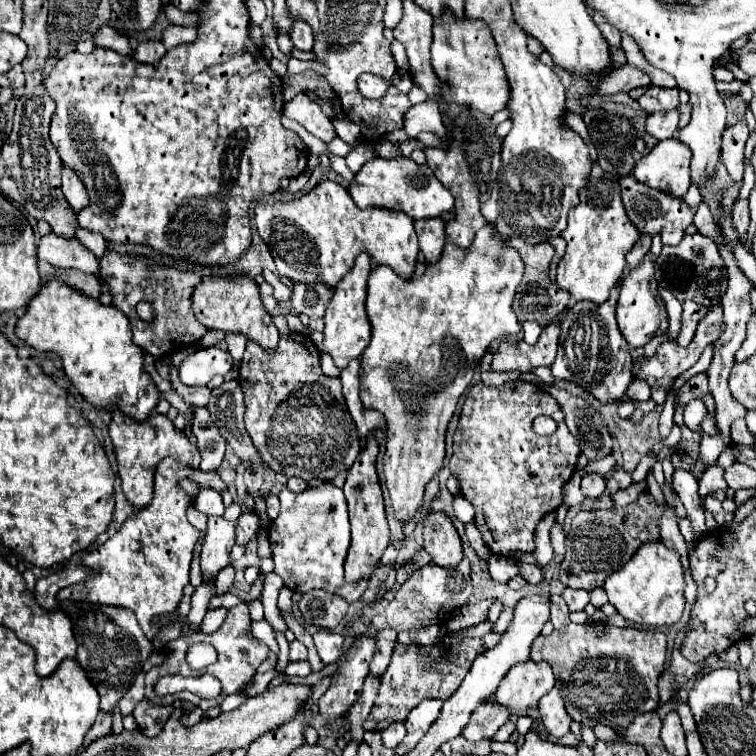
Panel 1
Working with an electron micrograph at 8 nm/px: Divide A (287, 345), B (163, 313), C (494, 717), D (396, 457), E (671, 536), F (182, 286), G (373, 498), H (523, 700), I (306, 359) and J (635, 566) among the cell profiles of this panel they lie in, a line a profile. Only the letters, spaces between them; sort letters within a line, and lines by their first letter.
A I
B F
C
D
E
G
H
J

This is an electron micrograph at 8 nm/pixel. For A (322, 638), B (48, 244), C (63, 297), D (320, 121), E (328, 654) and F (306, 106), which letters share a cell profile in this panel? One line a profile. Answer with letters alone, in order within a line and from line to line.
A E
B
C
D F

